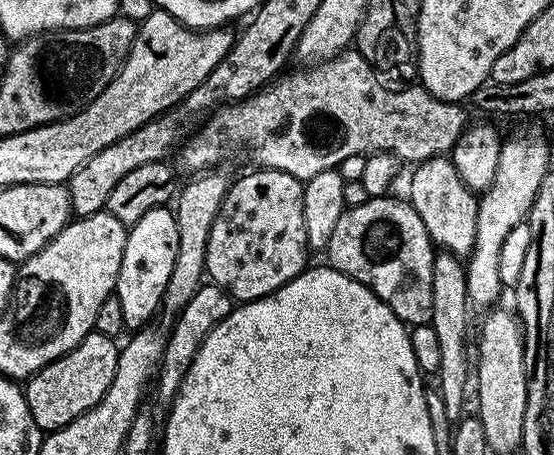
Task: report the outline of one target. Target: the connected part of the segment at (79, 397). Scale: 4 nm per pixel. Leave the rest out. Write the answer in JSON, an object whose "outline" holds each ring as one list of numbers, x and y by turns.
{"outline":[[92,330,74,349,44,365,25,380,28,409,32,409,32,421,36,421,38,428,44,433,55,431,95,407,104,393,108,393,112,377,116,377,119,350,119,344,111,336]]}

